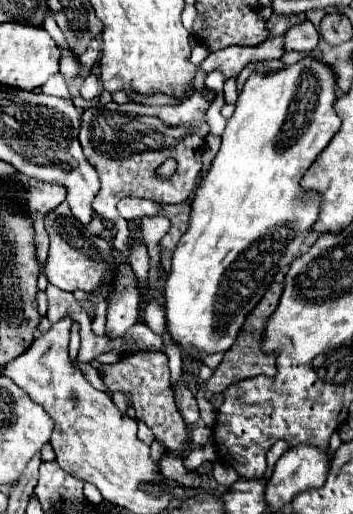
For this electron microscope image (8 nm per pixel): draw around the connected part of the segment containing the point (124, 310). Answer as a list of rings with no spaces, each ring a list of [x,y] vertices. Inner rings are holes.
[[[122,264],[116,274],[116,286],[108,298],[108,316],[106,316],[106,336],[120,338],[130,326],[138,322],[138,302],[140,288],[138,280],[128,264]]]

